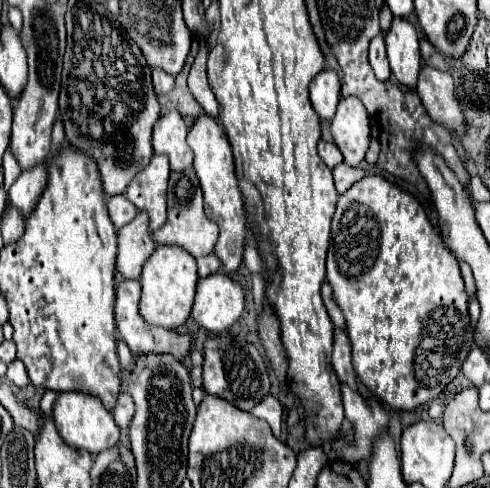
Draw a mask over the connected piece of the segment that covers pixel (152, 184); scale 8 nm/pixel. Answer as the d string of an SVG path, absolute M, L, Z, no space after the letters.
M154 154L150 164L132 178L126 188L126 198L138 208L148 212L150 234L166 222L166 186L168 186L170 166L168 158Z

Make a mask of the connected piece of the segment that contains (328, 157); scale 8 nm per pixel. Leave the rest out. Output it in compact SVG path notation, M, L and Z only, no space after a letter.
M320 140L318 142L318 154L322 158L322 162L328 166L328 168L334 168L336 164L342 162L342 154L338 150L338 146L334 142L326 142L326 140Z

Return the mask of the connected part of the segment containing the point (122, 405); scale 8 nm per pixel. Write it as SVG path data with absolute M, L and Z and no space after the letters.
M120 394L120 396L118 396L118 404L116 404L116 408L114 408L114 420L116 420L116 424L118 424L122 430L128 428L134 410L136 410L136 406L134 406L132 398L128 398L128 394Z

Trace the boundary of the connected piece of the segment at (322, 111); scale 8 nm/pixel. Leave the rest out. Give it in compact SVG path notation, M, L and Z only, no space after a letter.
M322 70L310 82L310 100L320 118L332 118L340 100L340 78L332 70Z

